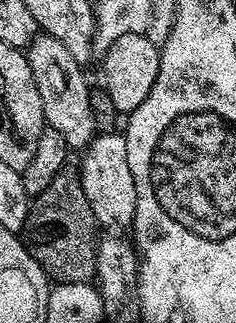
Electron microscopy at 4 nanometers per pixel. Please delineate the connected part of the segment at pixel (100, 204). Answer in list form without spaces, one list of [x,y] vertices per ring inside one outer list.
[[[103,131],[85,147],[79,165],[83,192],[94,209],[97,223],[110,230],[123,230],[131,227],[137,206],[137,192],[134,189],[134,176],[131,175],[127,159],[126,142],[119,131]]]

